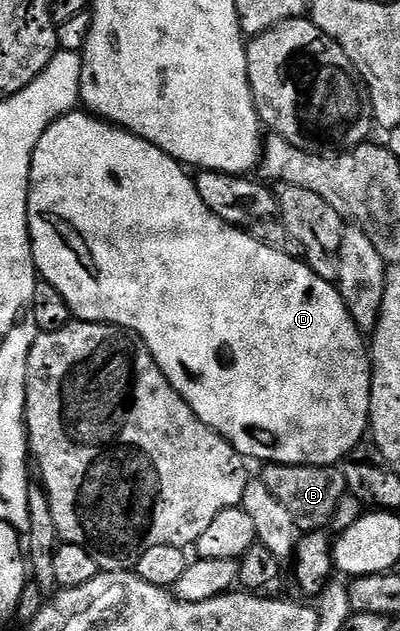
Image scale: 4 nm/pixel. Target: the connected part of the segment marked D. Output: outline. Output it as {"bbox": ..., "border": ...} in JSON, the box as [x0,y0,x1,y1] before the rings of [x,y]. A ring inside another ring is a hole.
{"bbox":[27,109,371,467],"border":[[[76,109],[70,115],[62,115],[60,119],[53,121],[53,125],[49,125],[49,129],[45,129],[41,141],[37,141],[37,145],[31,154],[31,188],[27,194],[27,224],[31,234],[31,252],[33,253],[36,272],[41,276],[42,282],[53,285],[53,289],[57,289],[57,293],[61,293],[61,297],[65,297],[72,316],[76,320],[84,323],[114,323],[117,327],[126,327],[128,331],[143,339],[147,348],[153,353],[157,365],[163,370],[165,377],[173,385],[173,389],[177,389],[177,393],[181,393],[181,397],[187,402],[189,409],[193,409],[193,413],[197,413],[197,417],[205,425],[209,425],[224,439],[228,439],[240,455],[248,460],[267,459],[263,461],[268,464],[288,463],[289,465],[305,465],[306,467],[329,467],[338,464],[347,458],[348,453],[353,448],[364,442],[369,431],[369,420],[371,418],[371,360],[364,332],[360,331],[359,326],[353,321],[338,286],[332,280],[322,279],[302,258],[273,249],[269,245],[254,239],[246,230],[233,227],[221,217],[217,217],[209,209],[209,205],[205,205],[205,201],[201,201],[201,193],[197,193],[194,178],[190,174],[187,176],[186,173],[188,174],[184,164],[180,163],[178,159],[174,159],[173,156],[166,155],[157,145],[139,138],[131,131],[124,131],[123,128],[115,126],[114,123],[108,123],[106,119],[101,119],[98,115],[92,115],[83,109]]]}

